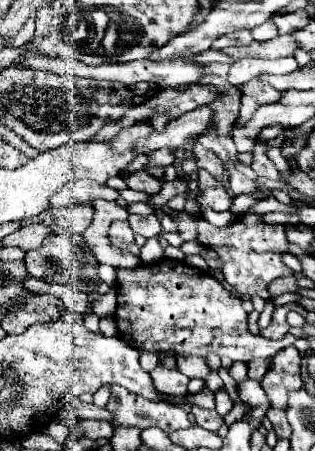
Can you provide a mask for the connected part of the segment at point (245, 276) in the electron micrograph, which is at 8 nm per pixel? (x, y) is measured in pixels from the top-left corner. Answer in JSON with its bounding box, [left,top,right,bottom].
[197,214,293,300]

